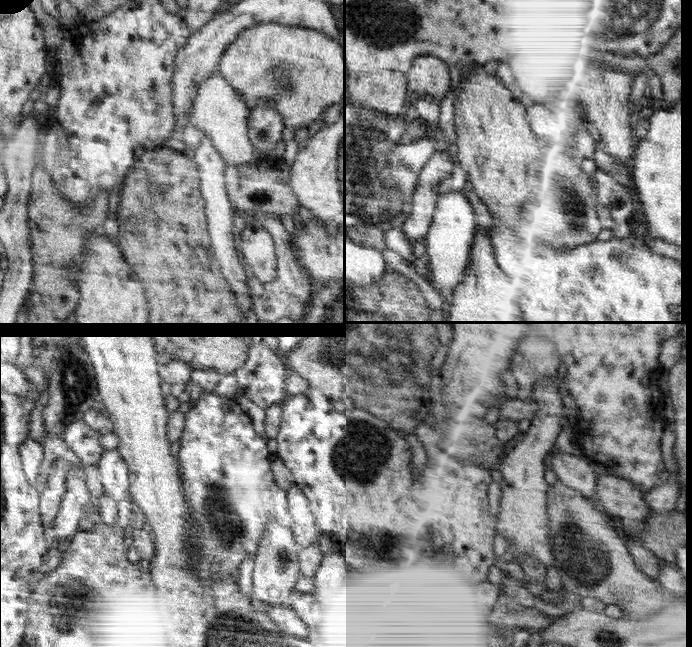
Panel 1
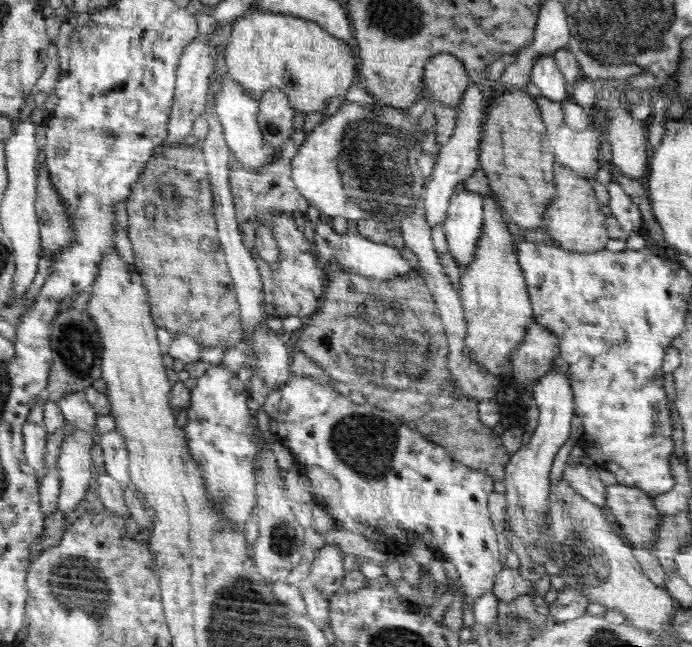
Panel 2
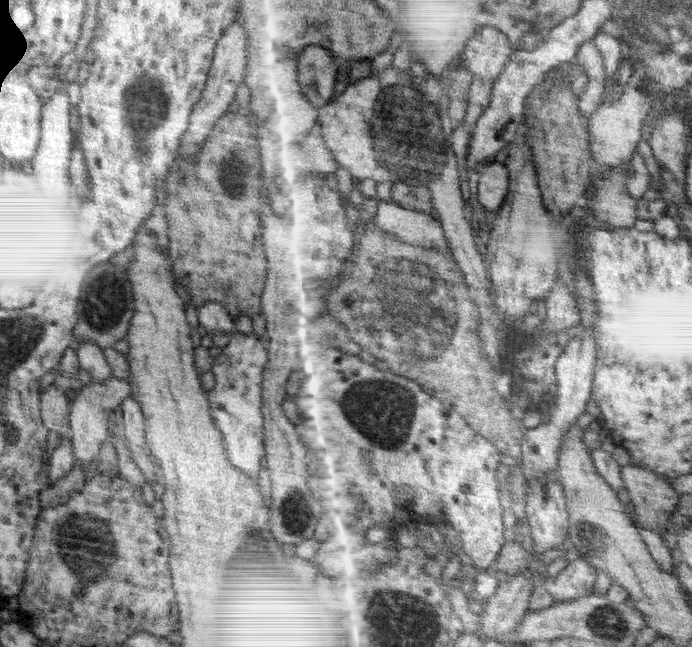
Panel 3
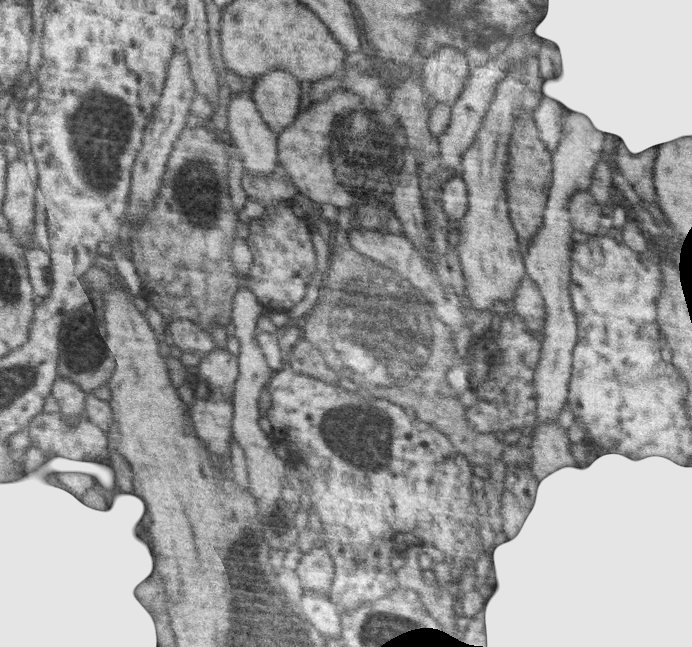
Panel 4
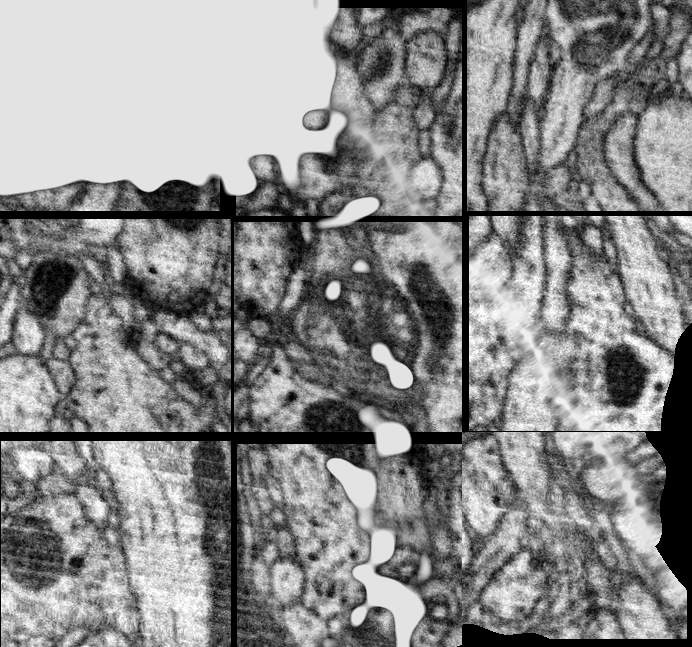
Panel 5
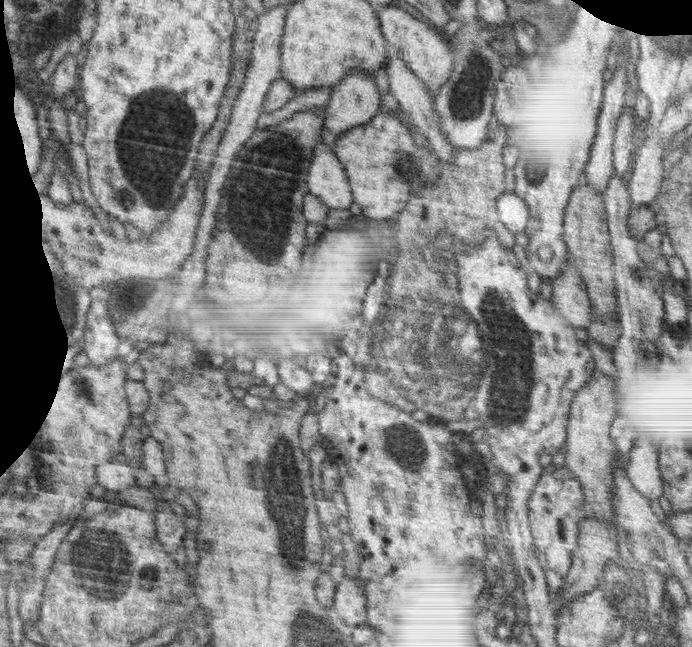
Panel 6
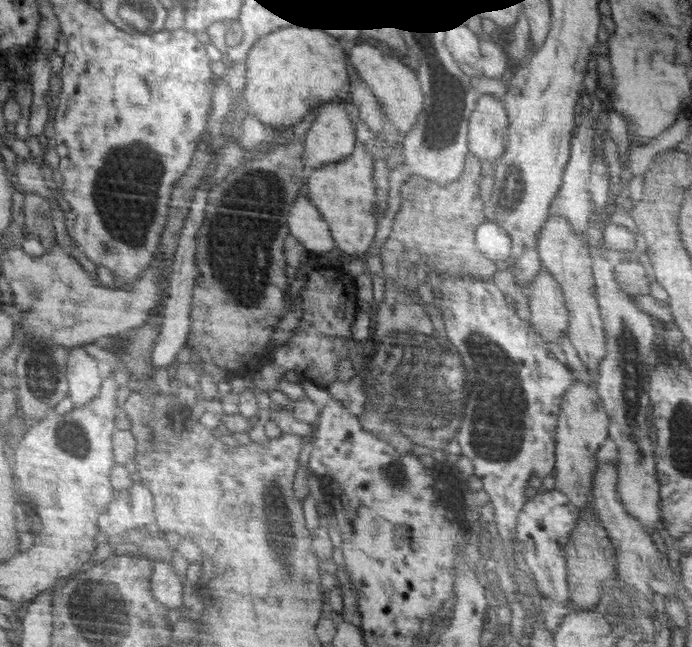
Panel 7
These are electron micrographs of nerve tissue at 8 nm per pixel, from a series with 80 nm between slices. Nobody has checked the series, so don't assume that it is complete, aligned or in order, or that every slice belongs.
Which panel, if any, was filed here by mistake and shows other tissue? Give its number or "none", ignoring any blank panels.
none

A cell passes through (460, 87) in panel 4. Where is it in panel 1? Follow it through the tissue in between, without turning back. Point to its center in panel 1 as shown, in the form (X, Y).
(429, 76)

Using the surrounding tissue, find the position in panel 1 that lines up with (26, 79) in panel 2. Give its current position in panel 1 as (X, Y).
(20, 85)

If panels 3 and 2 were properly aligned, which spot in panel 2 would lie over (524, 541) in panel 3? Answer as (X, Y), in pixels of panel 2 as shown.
(516, 567)

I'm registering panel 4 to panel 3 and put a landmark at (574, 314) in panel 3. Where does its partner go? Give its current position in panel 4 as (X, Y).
(546, 325)

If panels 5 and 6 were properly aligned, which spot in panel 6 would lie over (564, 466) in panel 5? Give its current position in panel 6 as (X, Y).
(642, 506)

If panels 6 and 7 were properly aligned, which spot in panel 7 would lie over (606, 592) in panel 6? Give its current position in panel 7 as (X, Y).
(605, 615)

